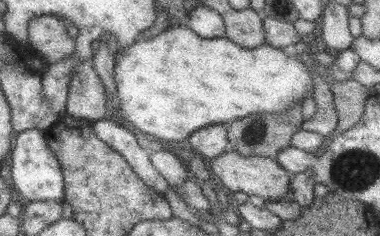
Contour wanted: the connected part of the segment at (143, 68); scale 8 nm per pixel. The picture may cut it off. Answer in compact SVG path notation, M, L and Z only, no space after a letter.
M172 24L166 32L150 40L140 38L133 47L119 50L115 57L115 83L119 105L117 120L139 129L142 137L161 140L183 140L199 128L209 124L229 123L258 113L283 113L301 103L315 90L310 69L299 56L268 44L249 50L233 43L229 38L201 38L188 26Z

